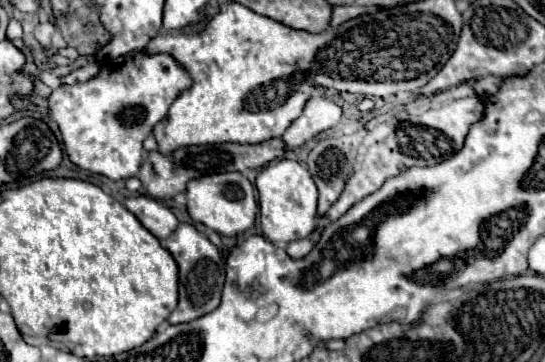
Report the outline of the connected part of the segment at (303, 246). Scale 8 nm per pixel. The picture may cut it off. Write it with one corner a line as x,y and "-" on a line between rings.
305,239
293,241
293,243
287,245
287,253
289,253
291,257
303,257
303,255
307,255
311,249
313,249
313,243
311,243
311,241
305,241

